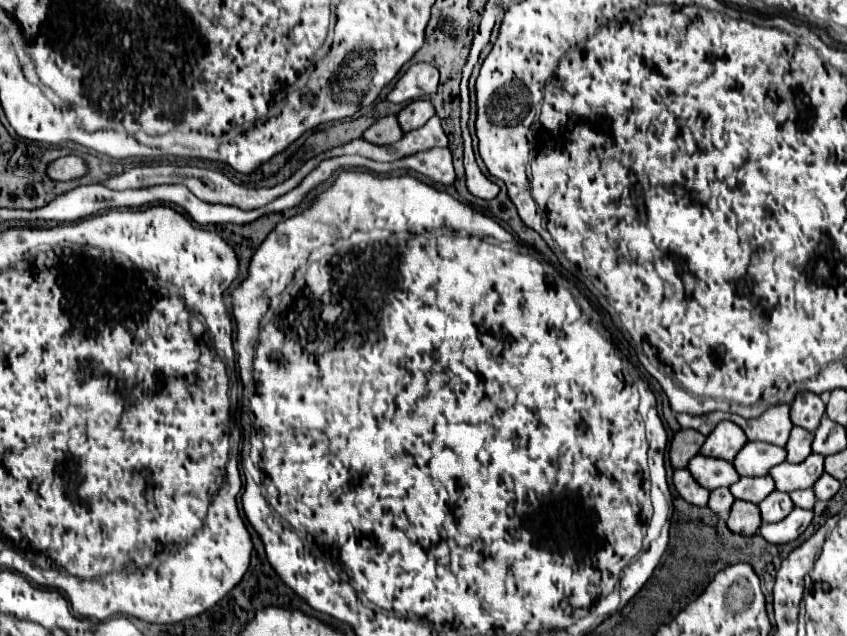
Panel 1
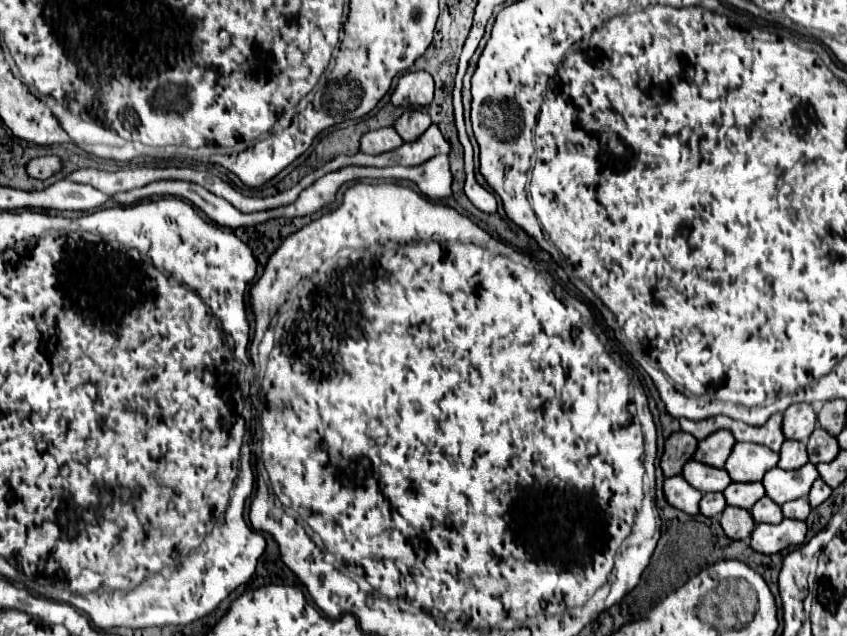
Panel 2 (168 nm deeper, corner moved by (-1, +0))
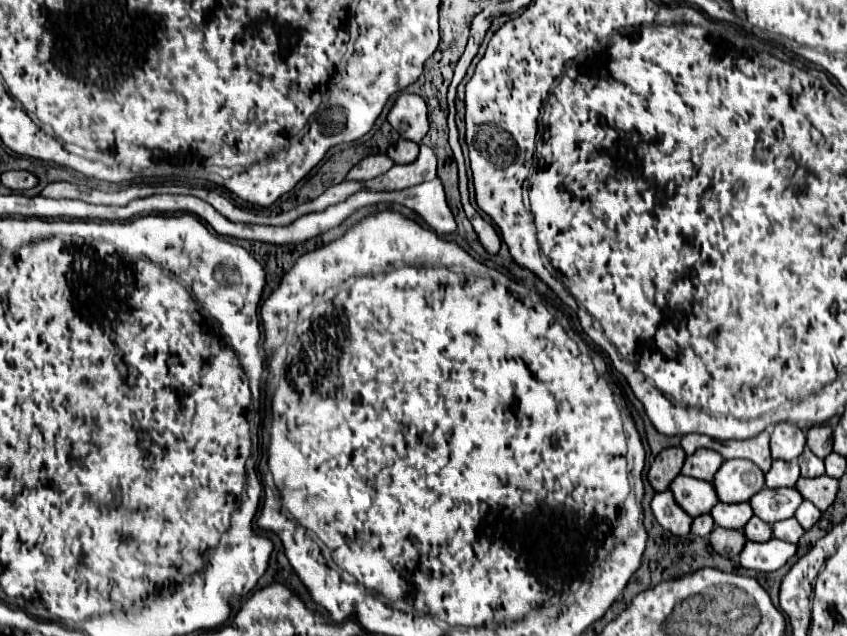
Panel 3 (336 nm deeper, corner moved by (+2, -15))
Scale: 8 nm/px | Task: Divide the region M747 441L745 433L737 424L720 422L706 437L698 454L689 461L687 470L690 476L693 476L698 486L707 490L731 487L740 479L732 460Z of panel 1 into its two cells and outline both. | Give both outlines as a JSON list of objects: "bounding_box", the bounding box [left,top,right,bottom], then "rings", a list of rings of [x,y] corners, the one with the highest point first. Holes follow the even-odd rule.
[{"bounding_box":[698,421,747,462],"rings":[[[724,421],[717,424],[713,432],[706,437],[698,453],[704,457],[732,462],[747,441],[741,427],[731,421]]]},{"bounding_box":[687,453,740,490],"rings":[[[699,453],[691,458],[687,470],[689,470],[690,476],[693,476],[697,485],[707,490],[731,487],[740,479],[732,462],[704,457]]]}]

